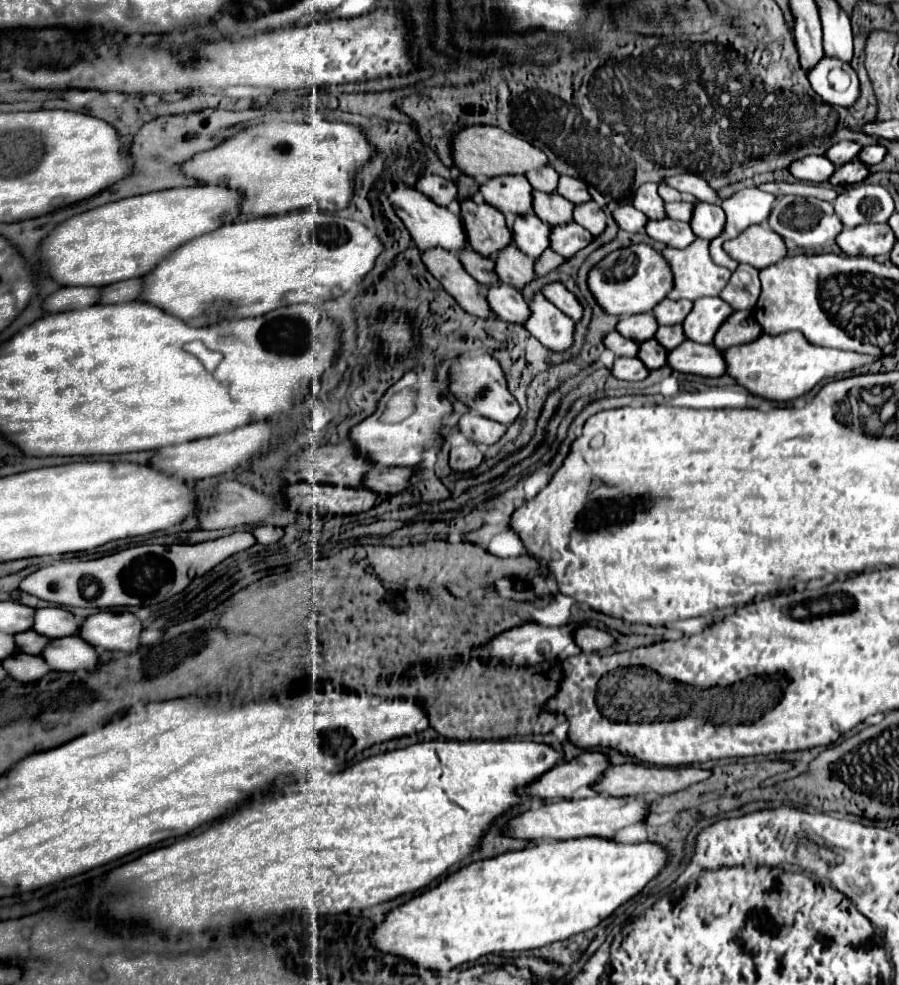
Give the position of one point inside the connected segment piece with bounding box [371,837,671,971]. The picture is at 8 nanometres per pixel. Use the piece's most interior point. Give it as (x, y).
(521, 900)

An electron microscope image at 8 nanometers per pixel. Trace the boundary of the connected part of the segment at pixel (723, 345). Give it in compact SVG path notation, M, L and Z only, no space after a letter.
M735 311L717 331L715 335L715 347L719 351L725 351L727 347L743 345L755 341L763 333L761 325L755 321L755 315L751 311Z

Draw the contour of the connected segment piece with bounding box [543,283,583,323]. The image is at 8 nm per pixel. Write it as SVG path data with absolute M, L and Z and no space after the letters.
M551 283L543 289L543 295L557 307L561 309L565 315L569 315L575 323L583 319L583 305L579 303L579 299L561 283Z

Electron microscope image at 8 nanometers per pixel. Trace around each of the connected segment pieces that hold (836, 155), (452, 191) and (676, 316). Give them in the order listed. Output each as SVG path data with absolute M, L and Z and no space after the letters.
M839 141L835 147L831 147L825 155L827 159L831 159L837 167L841 167L843 163L849 163L849 161L855 161L861 153L861 145L855 143L855 141Z
M425 175L423 179L417 181L415 187L417 187L417 191L427 195L433 203L437 203L441 207L447 207L449 203L453 203L457 199L457 185L453 181L437 177L437 175Z
M663 299L655 309L655 319L659 325L677 325L683 323L685 317L689 315L689 311L693 309L693 303L687 299L681 301L671 301L671 299Z

